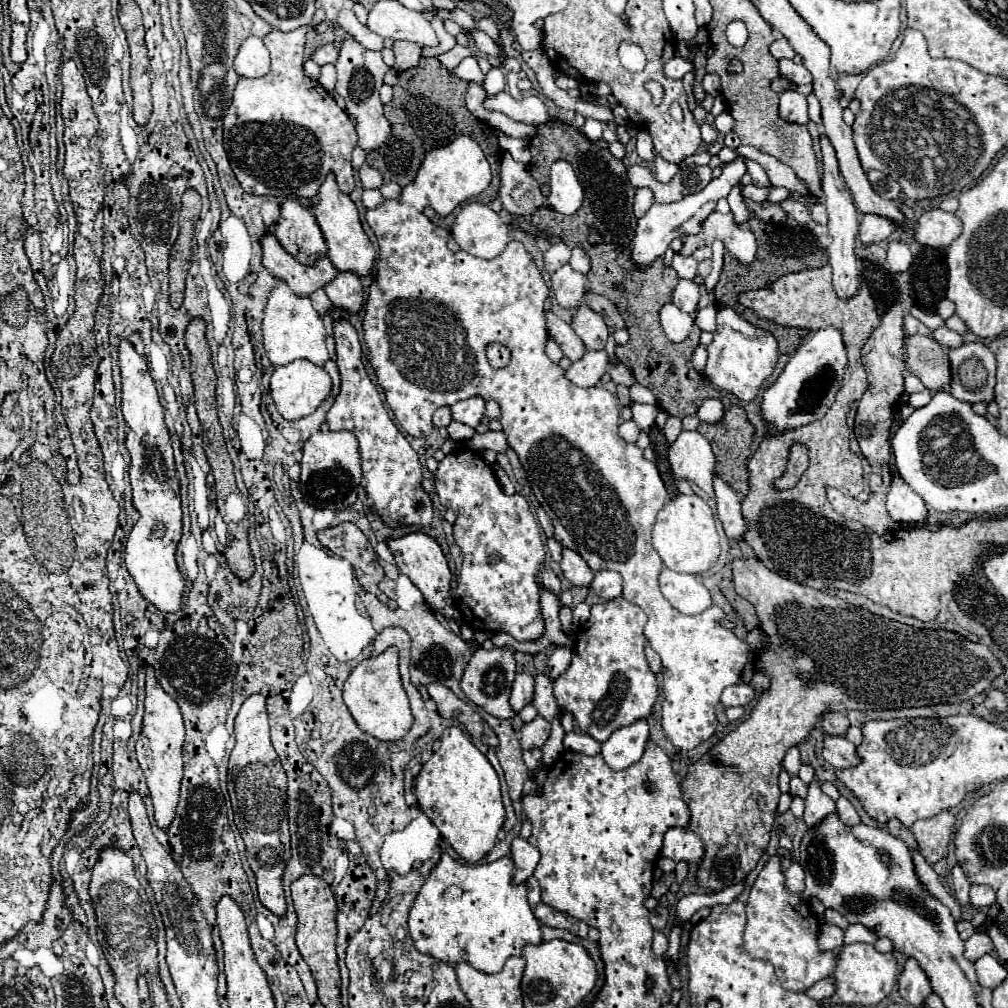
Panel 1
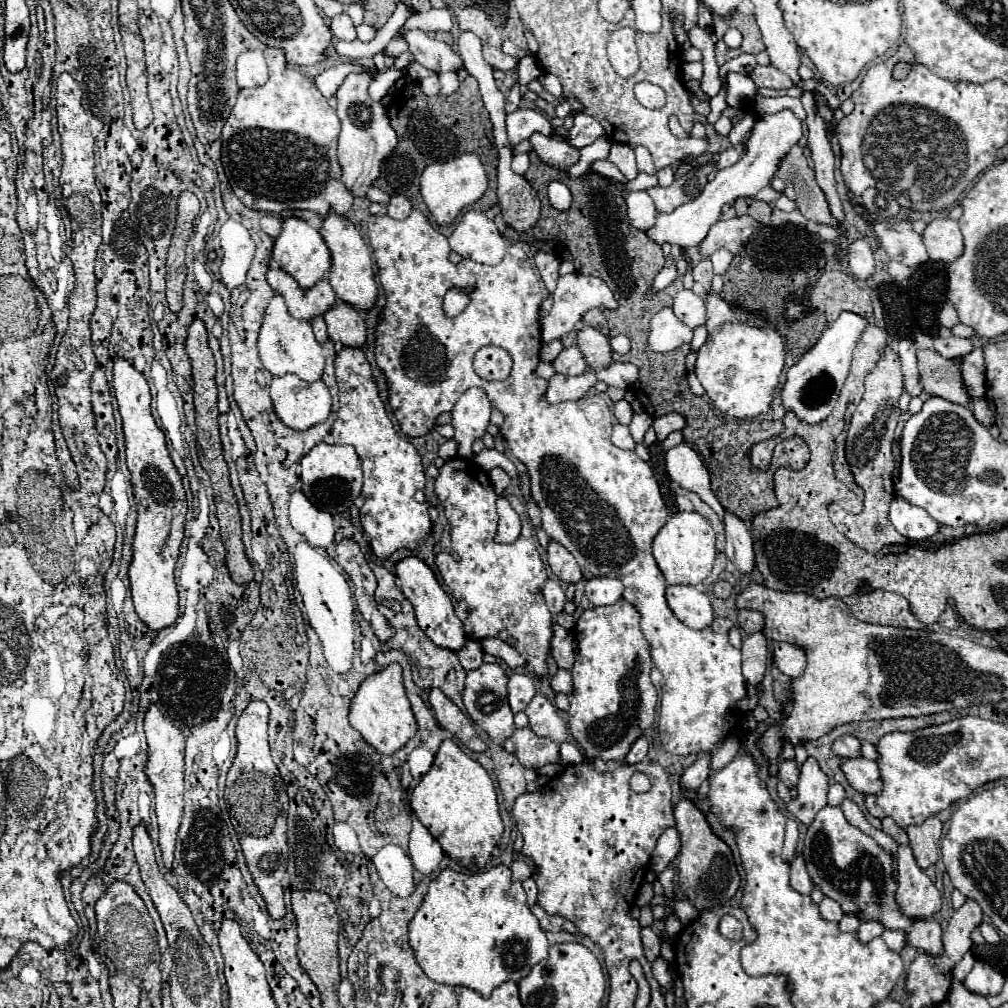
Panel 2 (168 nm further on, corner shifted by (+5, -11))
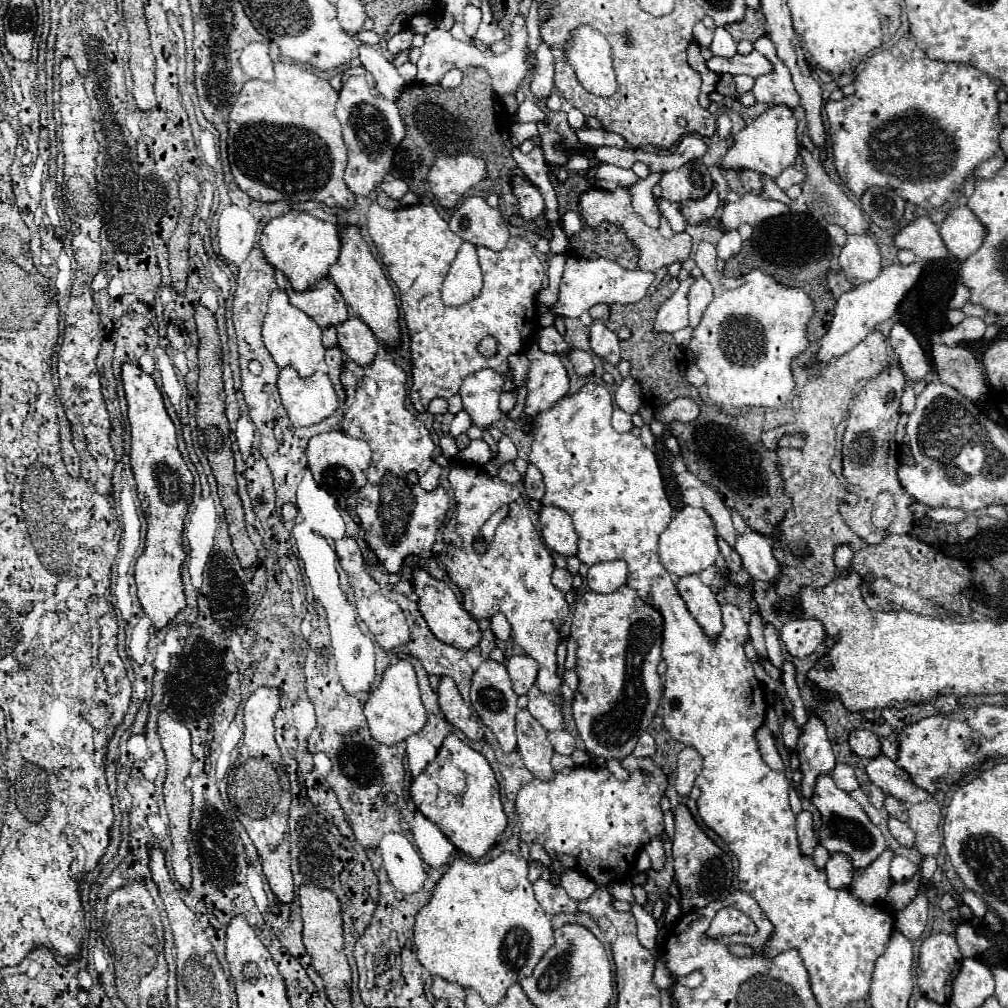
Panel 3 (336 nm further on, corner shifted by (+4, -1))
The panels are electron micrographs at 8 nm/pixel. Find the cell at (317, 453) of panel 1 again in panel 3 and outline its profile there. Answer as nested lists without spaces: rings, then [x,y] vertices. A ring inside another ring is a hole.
[[[329,431],[329,433],[319,433],[313,439],[309,439],[307,461],[317,485],[329,491],[335,499],[343,501],[349,495],[357,493],[367,483],[365,469],[369,467],[369,461],[371,461],[371,449],[367,441],[363,439],[353,439],[341,431]]]

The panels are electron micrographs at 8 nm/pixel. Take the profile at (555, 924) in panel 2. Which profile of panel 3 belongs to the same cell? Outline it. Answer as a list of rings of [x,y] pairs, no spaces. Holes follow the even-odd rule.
[[[537,879],[533,883],[533,891],[535,891],[535,899],[539,901],[539,905],[551,915],[555,915],[555,913],[575,913],[577,911],[577,901],[571,899],[567,895],[567,891],[557,883]]]

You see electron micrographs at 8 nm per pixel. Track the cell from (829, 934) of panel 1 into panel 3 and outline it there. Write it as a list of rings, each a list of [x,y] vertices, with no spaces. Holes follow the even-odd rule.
[[[885,849],[871,867],[865,867],[863,871],[855,871],[853,875],[853,893],[857,899],[865,903],[881,903],[887,895],[887,889],[891,887],[891,875],[889,875],[889,863],[895,857],[891,849]]]

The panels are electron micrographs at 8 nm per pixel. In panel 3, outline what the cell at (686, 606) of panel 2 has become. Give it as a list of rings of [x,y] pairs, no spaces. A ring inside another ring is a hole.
[[[697,575],[681,577],[677,589],[683,601],[687,603],[689,613],[703,629],[703,633],[709,639],[715,639],[723,629],[723,621],[721,621],[721,605],[717,603],[713,591]]]

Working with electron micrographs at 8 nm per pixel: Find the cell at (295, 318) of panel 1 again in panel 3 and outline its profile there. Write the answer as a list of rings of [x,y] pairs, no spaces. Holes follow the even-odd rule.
[[[281,289],[273,291],[271,297],[269,297],[269,311],[267,311],[265,321],[263,321],[263,343],[265,343],[267,351],[271,353],[273,361],[279,365],[279,373],[281,373],[281,368],[283,367],[293,367],[301,377],[311,377],[311,375],[317,373],[317,371],[329,375],[329,366],[325,363],[325,347],[323,347],[323,343],[321,343],[321,327],[319,327],[307,313],[303,313],[303,311],[297,309],[297,307],[293,307],[293,305],[289,303],[287,293],[281,291]]]

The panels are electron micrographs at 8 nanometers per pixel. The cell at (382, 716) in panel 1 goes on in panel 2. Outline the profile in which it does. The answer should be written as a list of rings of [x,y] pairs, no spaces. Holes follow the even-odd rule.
[[[398,663],[386,665],[384,669],[376,671],[374,675],[368,675],[360,683],[360,687],[350,703],[348,719],[350,719],[350,725],[356,731],[360,731],[364,741],[382,755],[396,753],[400,747],[404,747],[416,735],[418,725],[414,721],[410,701],[406,697],[404,685],[402,685],[402,667]]]

